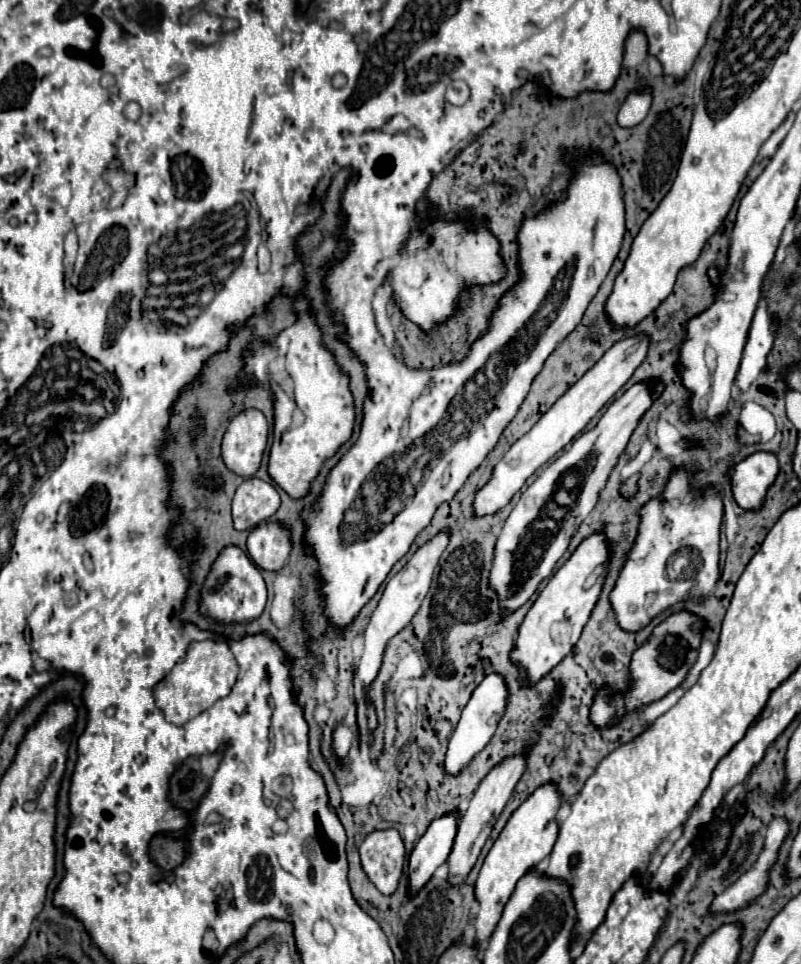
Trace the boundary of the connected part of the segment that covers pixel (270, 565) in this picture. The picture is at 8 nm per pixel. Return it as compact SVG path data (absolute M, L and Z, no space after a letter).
M265 522L253 528L247 538L247 554L263 570L281 570L289 552L289 532L277 522Z

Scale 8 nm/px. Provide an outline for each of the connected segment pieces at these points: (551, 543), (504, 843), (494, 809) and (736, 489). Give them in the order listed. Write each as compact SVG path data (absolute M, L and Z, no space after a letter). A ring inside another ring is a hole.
M647 384L631 386L607 408L593 430L581 434L571 448L551 462L543 474L521 494L521 500L511 510L495 544L493 566L489 572L489 588L497 596L501 618L507 618L519 610L535 594L539 582L553 574L555 564L567 552L567 546L579 524L597 504L597 496L603 490L619 454L625 450L639 418L657 398L657 394L661 394L661 390L661 384L657 384L655 394L649 392Z
M547 784L537 788L509 818L509 822L505 824L503 832L499 834L499 838L495 840L493 848L489 850L483 868L479 872L477 878L477 890L475 890L475 898L479 902L479 912L475 916L475 946L481 946L485 940L489 940L489 936L493 934L503 908L507 904L507 900L511 898L517 882L531 870L535 870L539 866L541 860L545 860L551 850L553 844L557 840L557 824L555 824L555 814L561 806L561 796L555 790L555 786Z
M513 756L513 758L507 758L507 760L503 760L501 764L497 764L497 766L483 778L483 782L479 784L475 796L473 796L471 802L469 802L467 816L463 816L461 822L459 822L459 826L457 826L455 844L453 844L453 850L451 850L449 860L447 860L447 864L449 864L447 882L449 882L451 886L457 888L457 886L461 886L461 884L467 880L471 868L475 866L475 862L477 862L477 858L479 858L479 854L481 854L481 848L483 848L485 840L489 838L489 834L491 834L491 830L493 830L495 820L497 820L499 814L503 812L503 808L505 808L505 804L507 804L507 800L509 800L509 796L511 796L515 784L519 782L523 770L525 770L525 758L523 758L523 756Z
M755 452L743 462L739 462L731 472L733 498L737 500L737 504L745 510L759 508L777 472L779 472L779 462L769 452Z

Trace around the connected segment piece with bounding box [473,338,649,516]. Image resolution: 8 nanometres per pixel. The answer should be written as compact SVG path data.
M627 338L617 342L609 352L605 352L605 356L577 384L573 384L551 406L551 410L547 410L541 416L541 420L509 448L503 460L493 468L491 480L483 488L479 488L479 492L473 498L475 516L489 516L505 508L527 482L527 478L533 476L535 470L541 468L547 460L551 460L559 450L563 450L589 424L589 420L615 396L615 392L633 376L635 368L645 360L647 346L649 342L645 338Z

